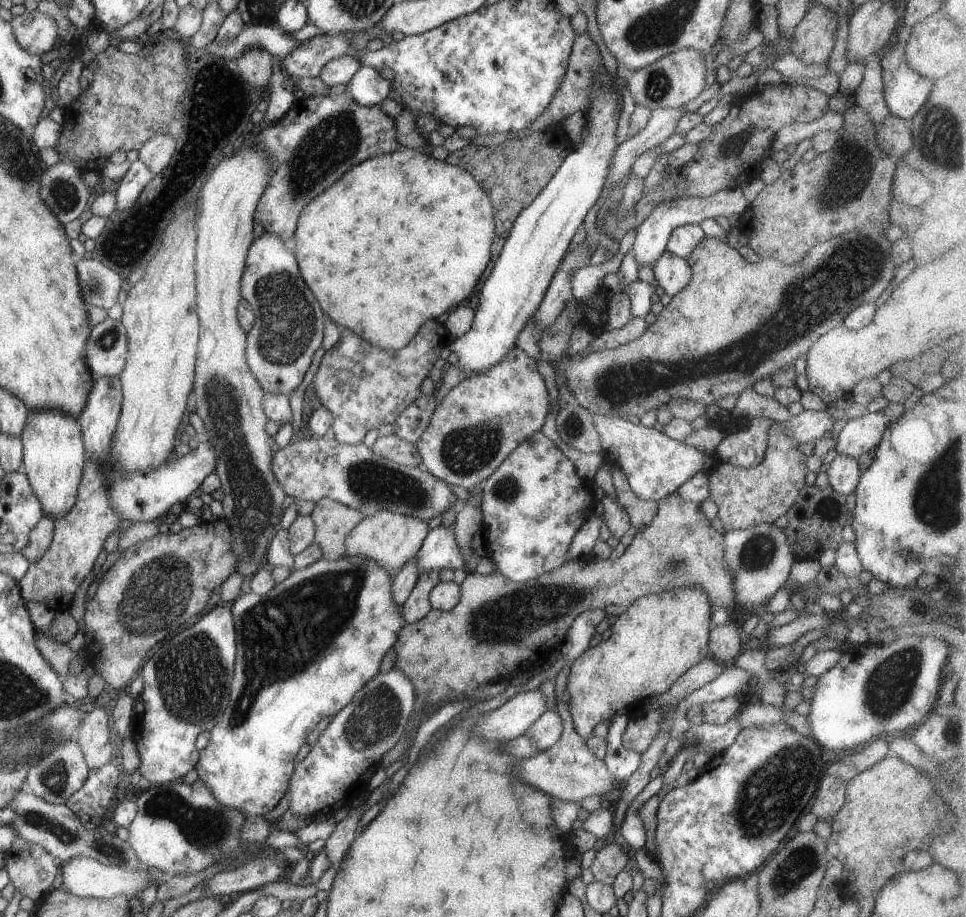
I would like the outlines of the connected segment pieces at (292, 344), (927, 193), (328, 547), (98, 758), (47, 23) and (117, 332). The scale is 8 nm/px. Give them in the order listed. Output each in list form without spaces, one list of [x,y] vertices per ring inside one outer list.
[[[263,231],[252,241],[241,276],[241,298],[250,303],[255,314],[245,348],[249,369],[265,393],[289,395],[300,386],[314,352],[322,344],[326,316],[304,282],[295,254],[284,242],[270,231]]]
[[[901,162],[893,178],[891,196],[898,202],[919,207],[932,196],[932,184],[920,170]]]
[[[324,497],[315,503],[310,517],[315,524],[313,542],[319,546],[323,558],[338,560],[346,552],[348,533],[365,516],[359,510]]]
[[[89,708],[88,716],[81,722],[77,733],[90,769],[114,761],[118,747],[110,735],[110,718],[106,710]]]
[[[25,10],[24,14],[15,16],[12,22],[17,41],[31,55],[40,56],[52,50],[59,38],[56,19],[38,10]]]
[[[106,317],[91,328],[85,348],[85,359],[94,380],[115,377],[124,370],[129,345],[125,325]]]

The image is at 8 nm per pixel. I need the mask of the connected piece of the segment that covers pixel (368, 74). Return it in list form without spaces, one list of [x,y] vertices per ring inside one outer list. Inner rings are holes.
[[[362,65],[350,79],[346,93],[364,106],[379,105],[388,96],[394,96],[393,84],[374,67]]]

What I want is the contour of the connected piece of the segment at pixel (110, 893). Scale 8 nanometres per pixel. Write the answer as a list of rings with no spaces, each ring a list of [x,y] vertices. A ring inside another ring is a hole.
[[[74,857],[62,867],[62,889],[79,897],[111,899],[120,895],[134,897],[141,895],[149,884],[146,871],[131,871],[122,867],[108,866],[90,857]]]

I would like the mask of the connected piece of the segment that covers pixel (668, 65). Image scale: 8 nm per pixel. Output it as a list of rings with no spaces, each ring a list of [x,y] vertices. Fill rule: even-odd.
[[[682,49],[663,56],[641,69],[629,72],[626,81],[636,106],[651,111],[682,107],[694,100],[709,85],[705,55],[699,50]]]

